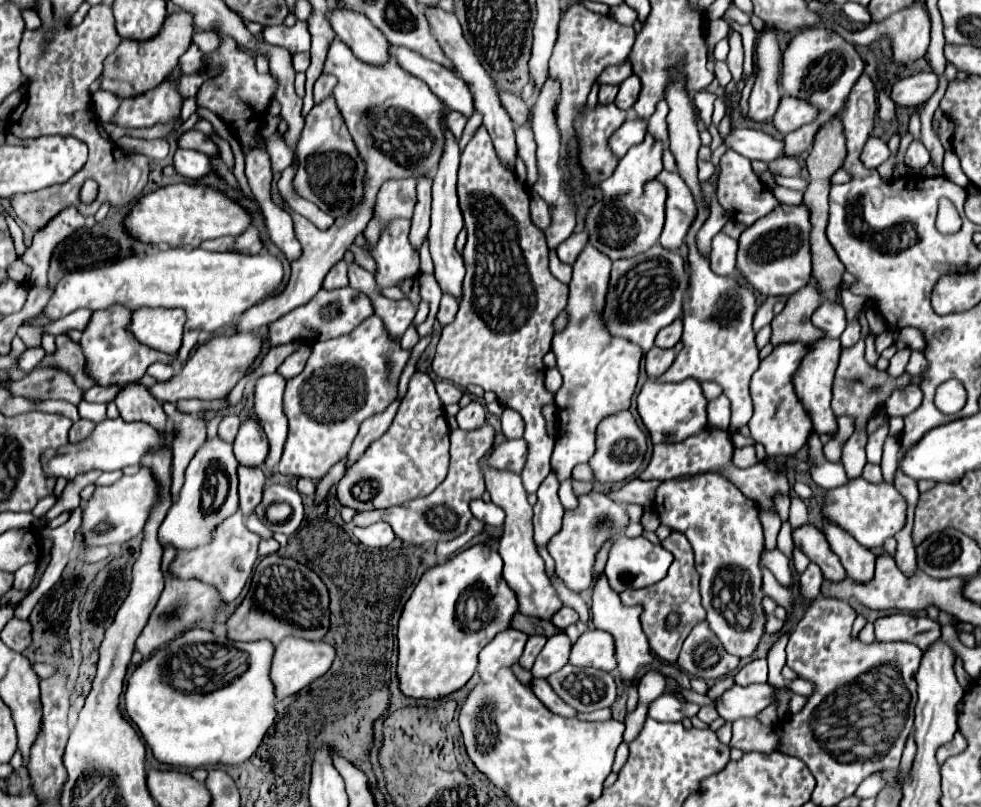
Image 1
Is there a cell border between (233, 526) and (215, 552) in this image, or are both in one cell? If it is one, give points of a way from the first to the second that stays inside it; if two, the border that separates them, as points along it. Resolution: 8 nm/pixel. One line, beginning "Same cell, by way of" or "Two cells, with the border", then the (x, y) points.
Same cell, by way of (222, 539)

